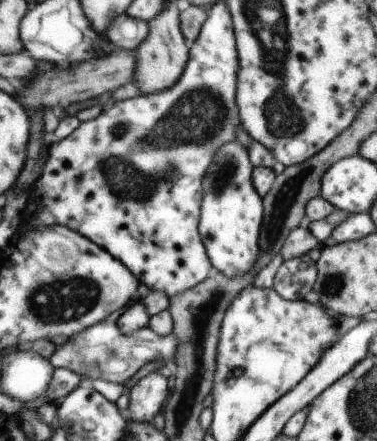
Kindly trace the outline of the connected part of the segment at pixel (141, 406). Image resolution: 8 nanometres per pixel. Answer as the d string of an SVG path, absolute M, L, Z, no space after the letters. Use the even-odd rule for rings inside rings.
M152 371L140 378L130 388L128 394L129 403L126 413L129 419L150 424L162 411L164 399L168 395L166 378L157 371Z

